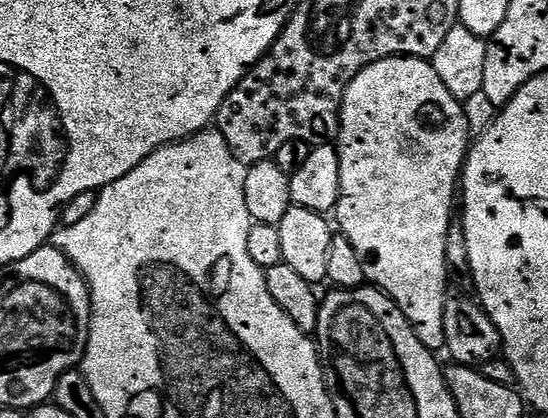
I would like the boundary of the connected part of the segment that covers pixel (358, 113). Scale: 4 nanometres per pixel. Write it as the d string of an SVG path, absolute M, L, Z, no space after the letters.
M409 56L385 58L374 62L371 66L364 67L356 76L356 80L352 80L352 84L348 84L346 94L342 98L342 115L336 139L340 160L340 196L336 207L337 229L350 241L352 248L356 248L356 256L360 256L360 264L364 264L366 282L373 284L402 309L404 316L410 321L410 327L416 332L420 344L424 344L429 350L435 352L441 351L446 345L444 312L448 308L448 302L446 302L448 283L446 281L444 240L448 240L448 224L452 216L452 208L456 205L456 191L460 186L462 167L466 164L466 156L472 145L470 126L466 123L466 114L462 108L464 108L463 103L448 92L443 80L427 59Z

